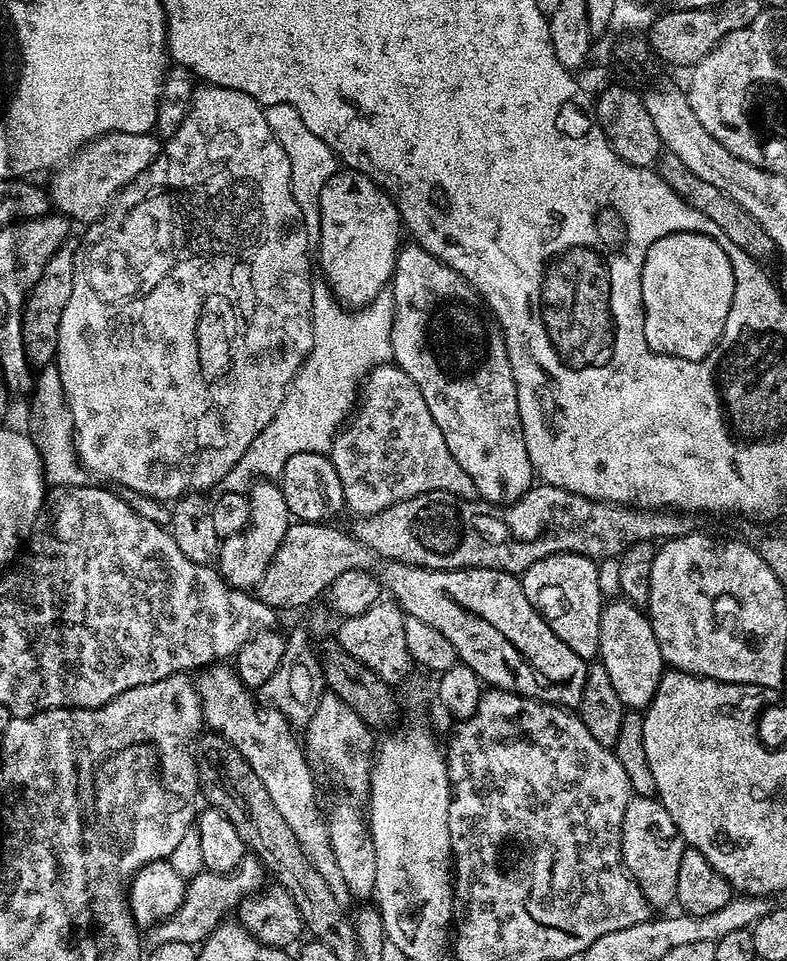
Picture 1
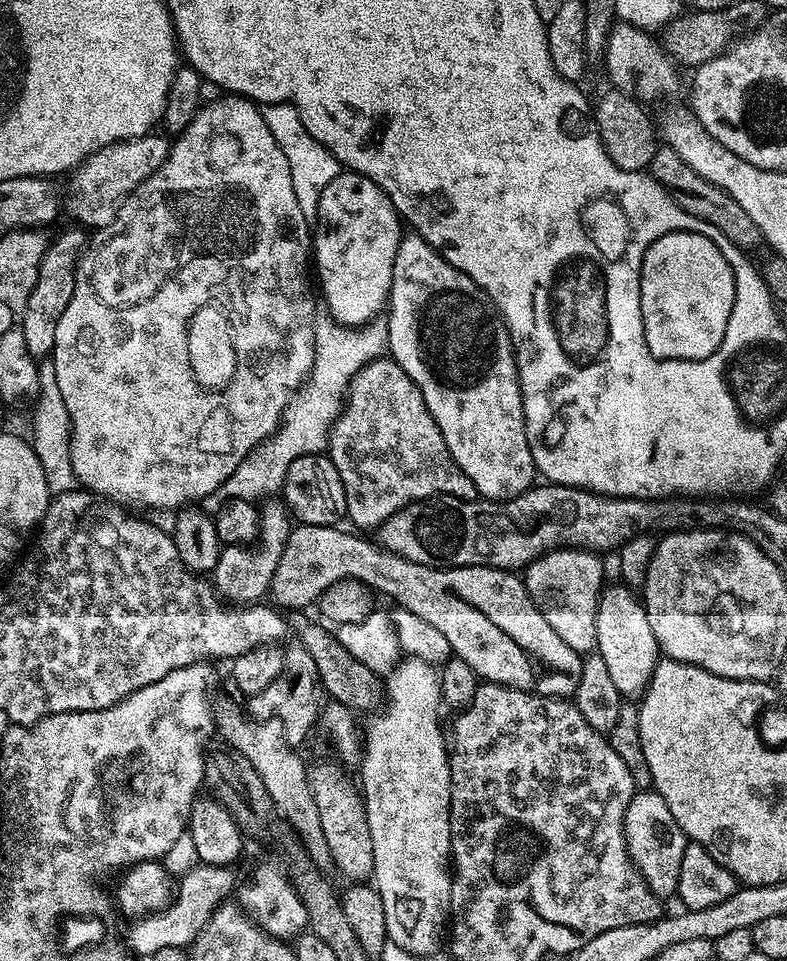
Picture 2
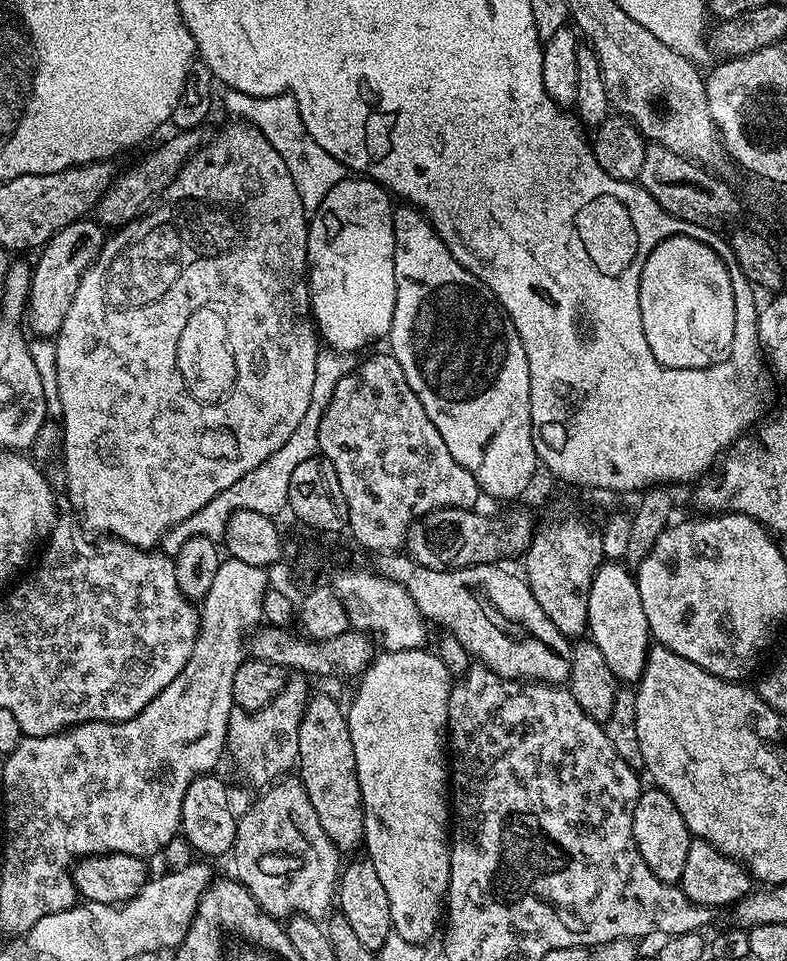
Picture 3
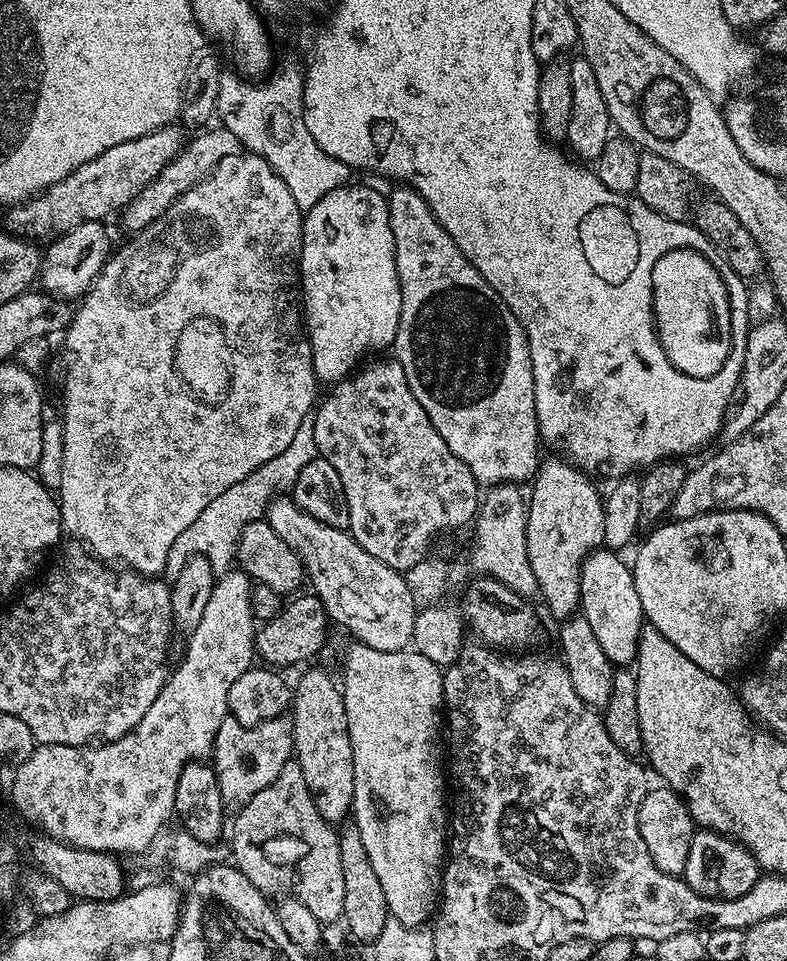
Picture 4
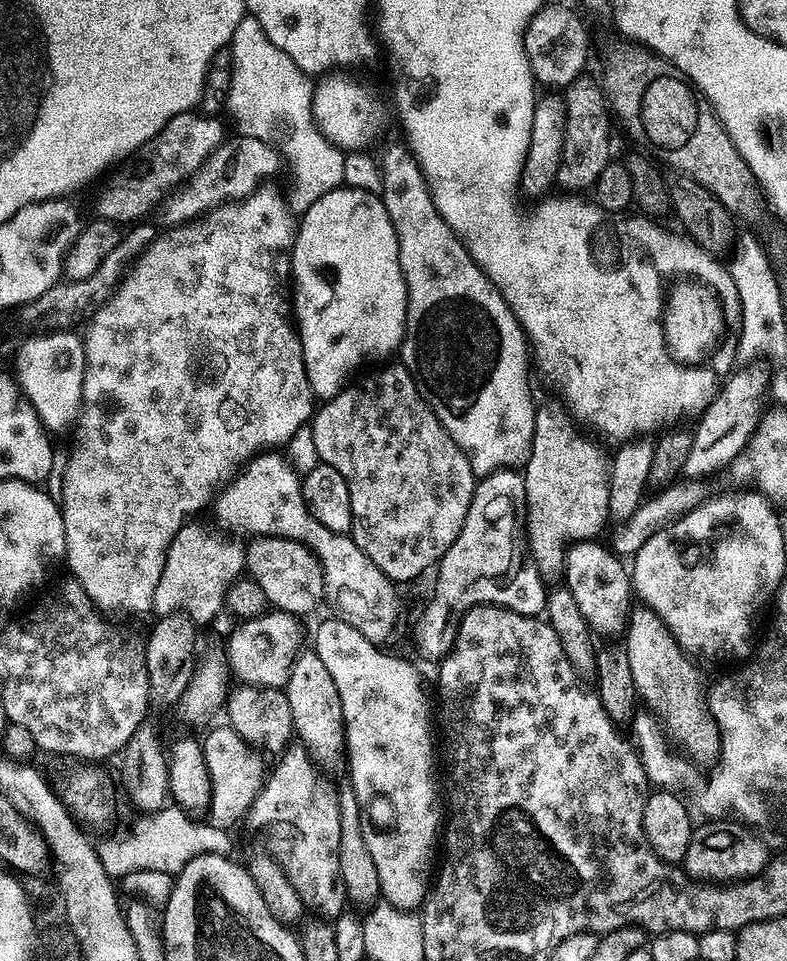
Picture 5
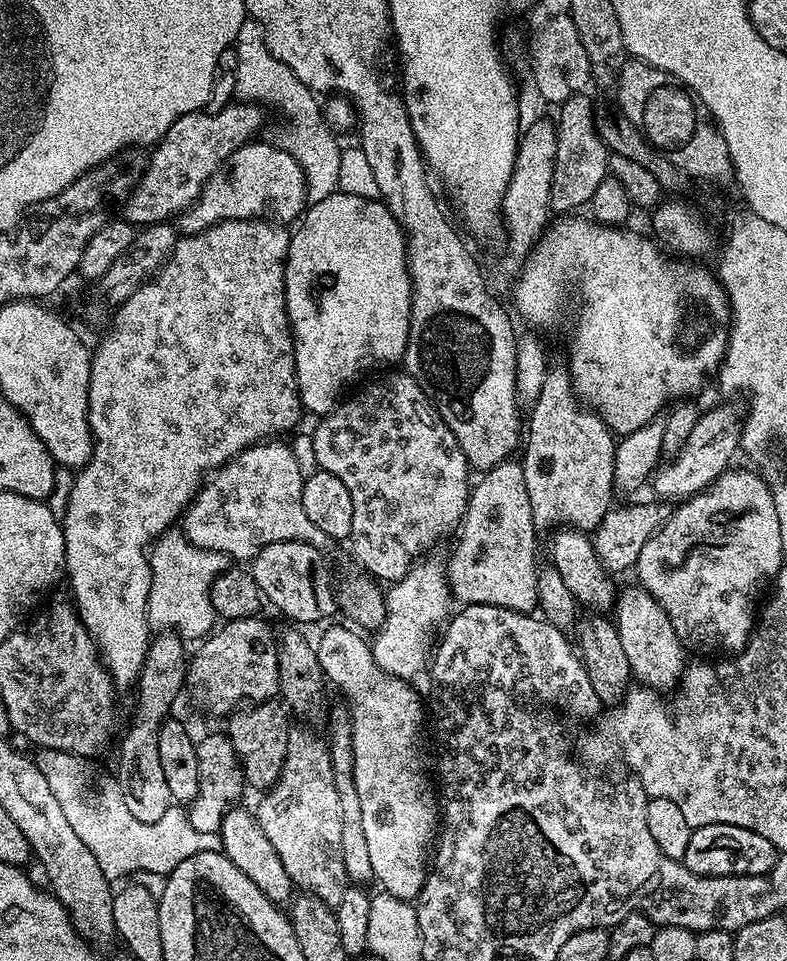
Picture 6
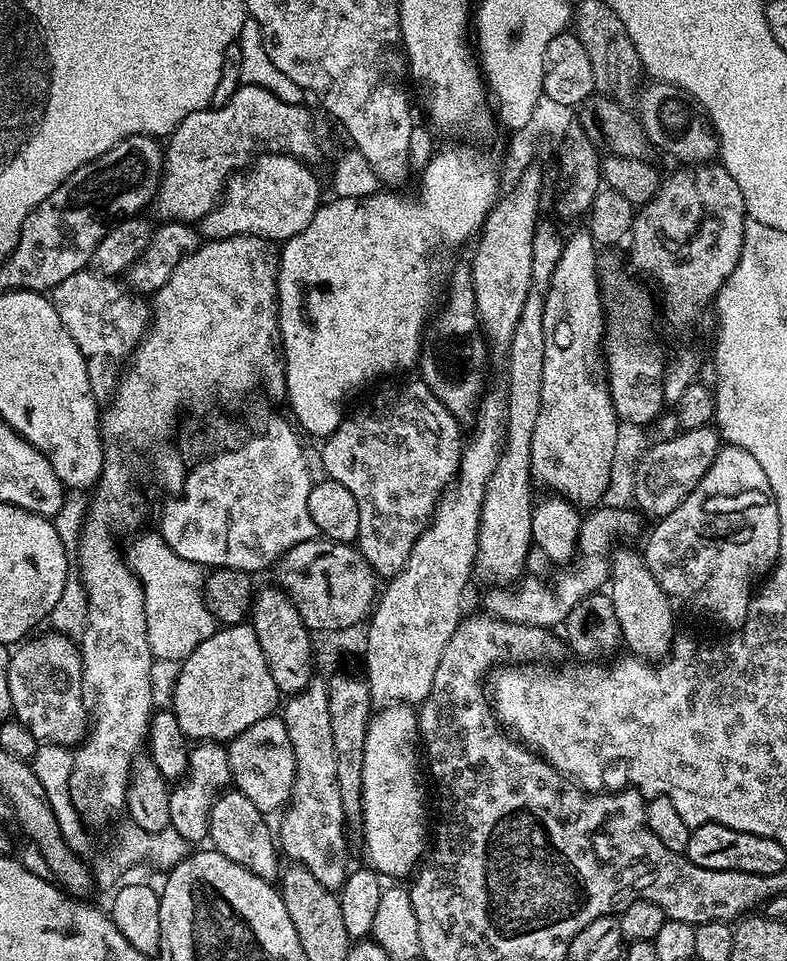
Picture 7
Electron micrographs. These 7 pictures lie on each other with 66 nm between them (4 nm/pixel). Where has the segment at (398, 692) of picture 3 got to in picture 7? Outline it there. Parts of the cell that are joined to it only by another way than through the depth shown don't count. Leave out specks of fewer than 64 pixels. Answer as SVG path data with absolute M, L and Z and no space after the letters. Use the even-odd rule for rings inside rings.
M399 702L385 705L378 711L368 722L364 742L360 800L364 820L364 848L368 851L367 863L381 877L411 877L426 852L425 777L422 775L422 760L421 757L419 760L416 750L419 717L413 707Z

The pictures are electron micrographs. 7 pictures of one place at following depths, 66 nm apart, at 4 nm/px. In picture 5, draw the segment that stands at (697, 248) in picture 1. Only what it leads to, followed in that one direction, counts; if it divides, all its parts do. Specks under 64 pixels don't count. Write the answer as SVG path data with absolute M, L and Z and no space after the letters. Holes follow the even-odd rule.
M680 282L669 289L664 317L664 339L668 351L677 363L685 366L696 366L719 347L724 332L726 313L716 293L703 283Z

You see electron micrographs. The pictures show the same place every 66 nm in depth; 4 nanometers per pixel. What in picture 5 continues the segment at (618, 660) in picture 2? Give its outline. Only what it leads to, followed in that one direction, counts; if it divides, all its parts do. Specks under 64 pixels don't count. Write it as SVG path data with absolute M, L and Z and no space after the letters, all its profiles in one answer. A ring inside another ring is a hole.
M600 542L572 545L568 550L563 574L566 587L572 592L574 601L578 602L582 617L600 638L616 635L619 637L627 629L628 614L634 607L634 589L629 569L615 551L605 548Z

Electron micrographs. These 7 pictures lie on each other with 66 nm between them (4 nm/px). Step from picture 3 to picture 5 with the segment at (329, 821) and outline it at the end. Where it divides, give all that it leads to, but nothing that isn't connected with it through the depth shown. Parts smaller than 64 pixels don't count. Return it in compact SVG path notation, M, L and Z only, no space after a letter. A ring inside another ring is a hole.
M304 650L297 656L288 675L286 691L290 698L290 714L292 715L292 730L295 739L304 745L304 749L308 751L308 756L313 764L324 770L325 768L332 768L336 764L343 765L346 760L346 749L342 699L338 696L338 689L334 684L334 679L330 678L325 663L318 658L315 651Z

